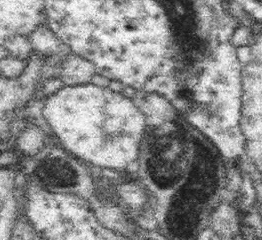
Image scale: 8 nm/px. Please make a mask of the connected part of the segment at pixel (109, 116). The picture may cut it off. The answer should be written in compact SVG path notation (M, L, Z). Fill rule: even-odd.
M82 84L75 86L67 86L57 90L44 99L43 118L49 124L53 136L59 136L57 140L53 140L61 149L79 158L79 162L83 162L89 167L102 168L129 168L136 166L139 154L139 146L144 132L148 131L144 114L133 106L131 100L127 100L119 92L112 91L109 87L100 87L97 85Z

